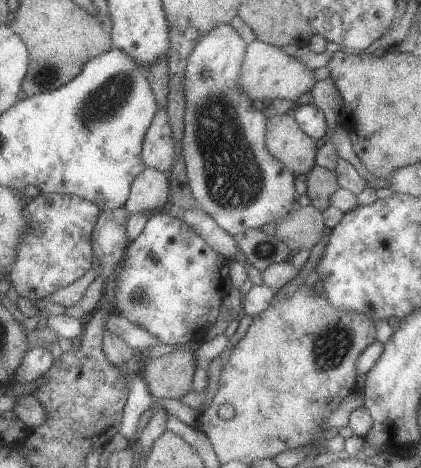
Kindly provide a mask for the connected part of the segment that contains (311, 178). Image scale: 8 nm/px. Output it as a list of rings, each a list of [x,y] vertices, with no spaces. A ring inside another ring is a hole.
[[[314,164],[305,176],[307,184],[305,194],[310,199],[310,205],[319,211],[328,208],[328,202],[330,202],[328,198],[337,189],[340,189],[337,184],[335,172],[330,172],[330,170],[320,168],[318,164]]]

